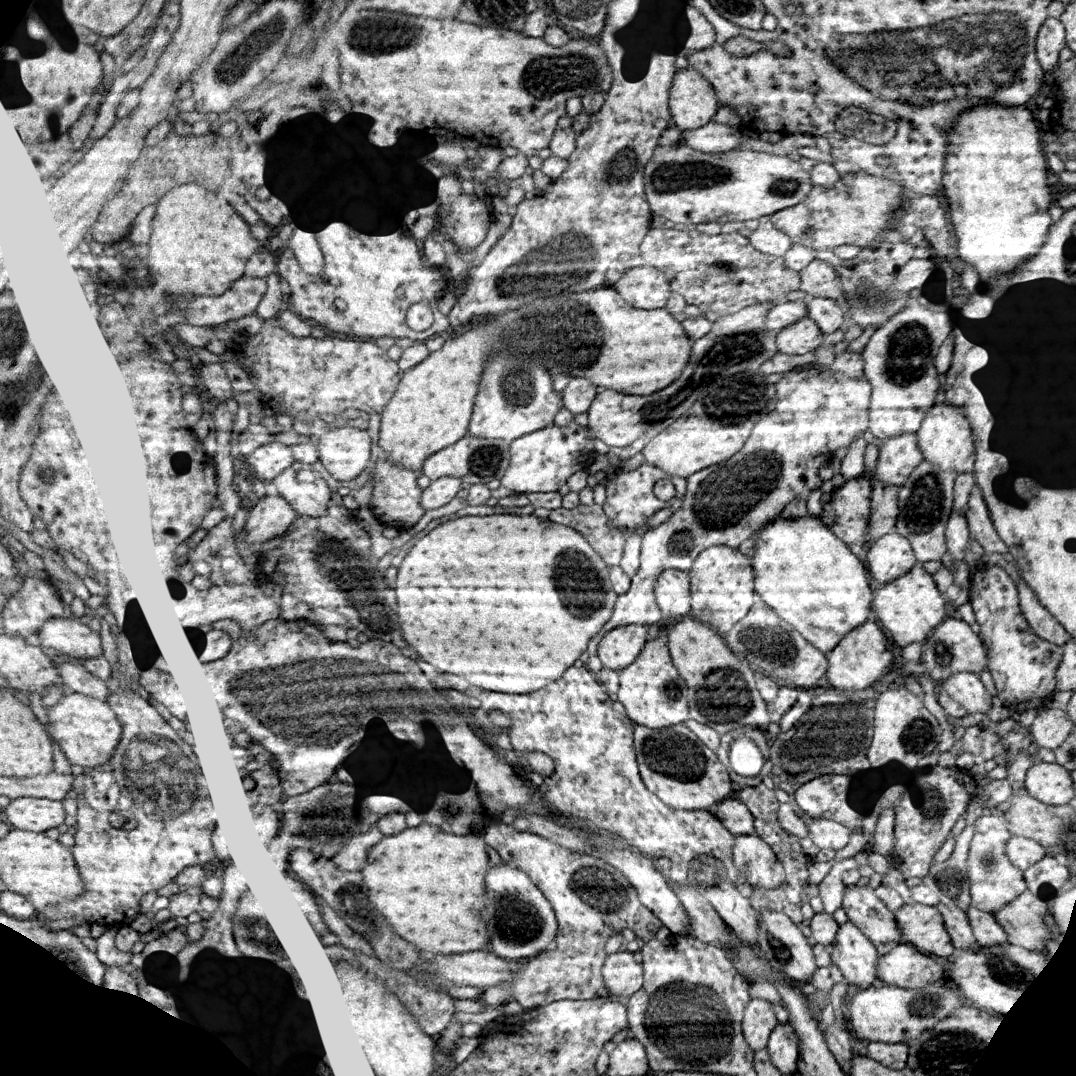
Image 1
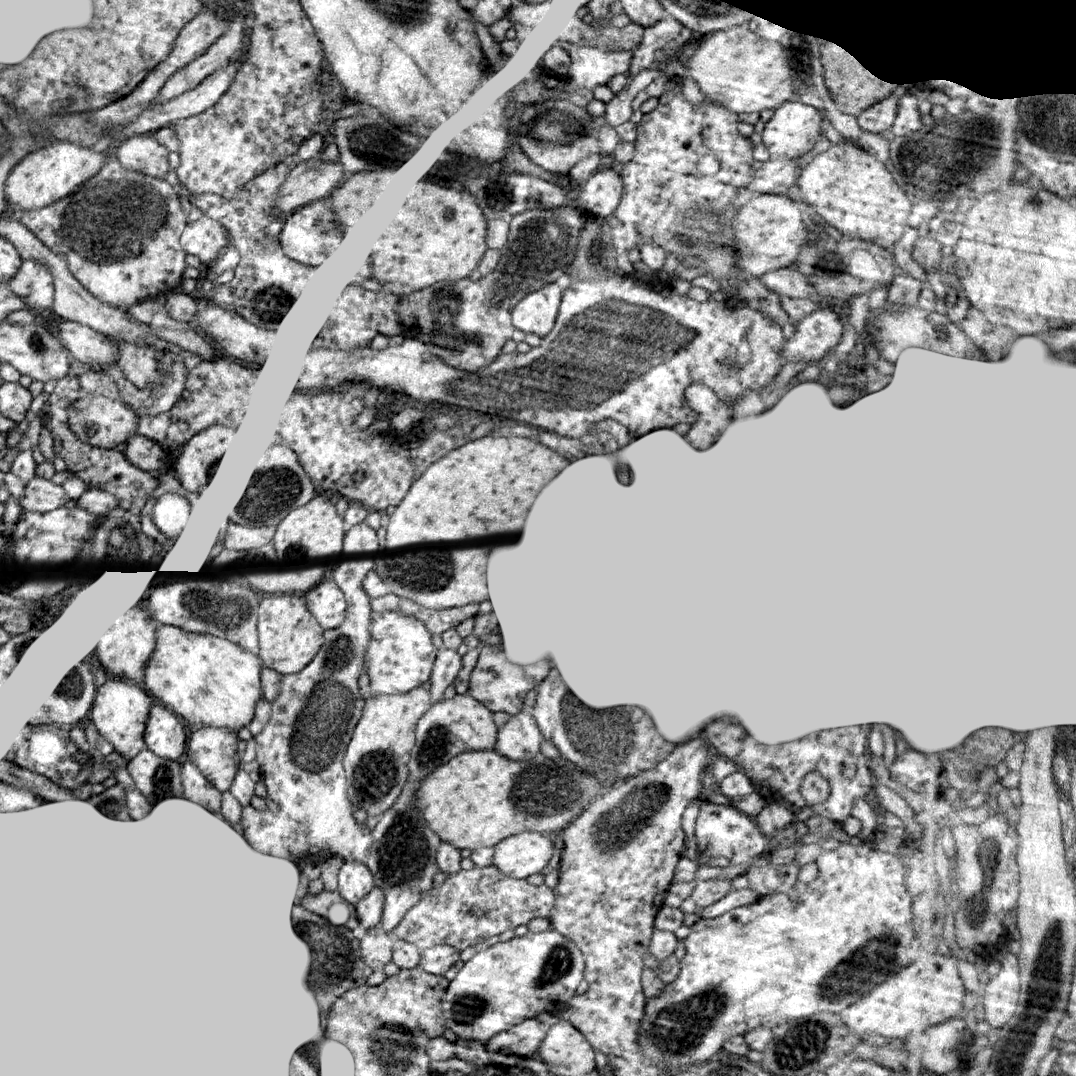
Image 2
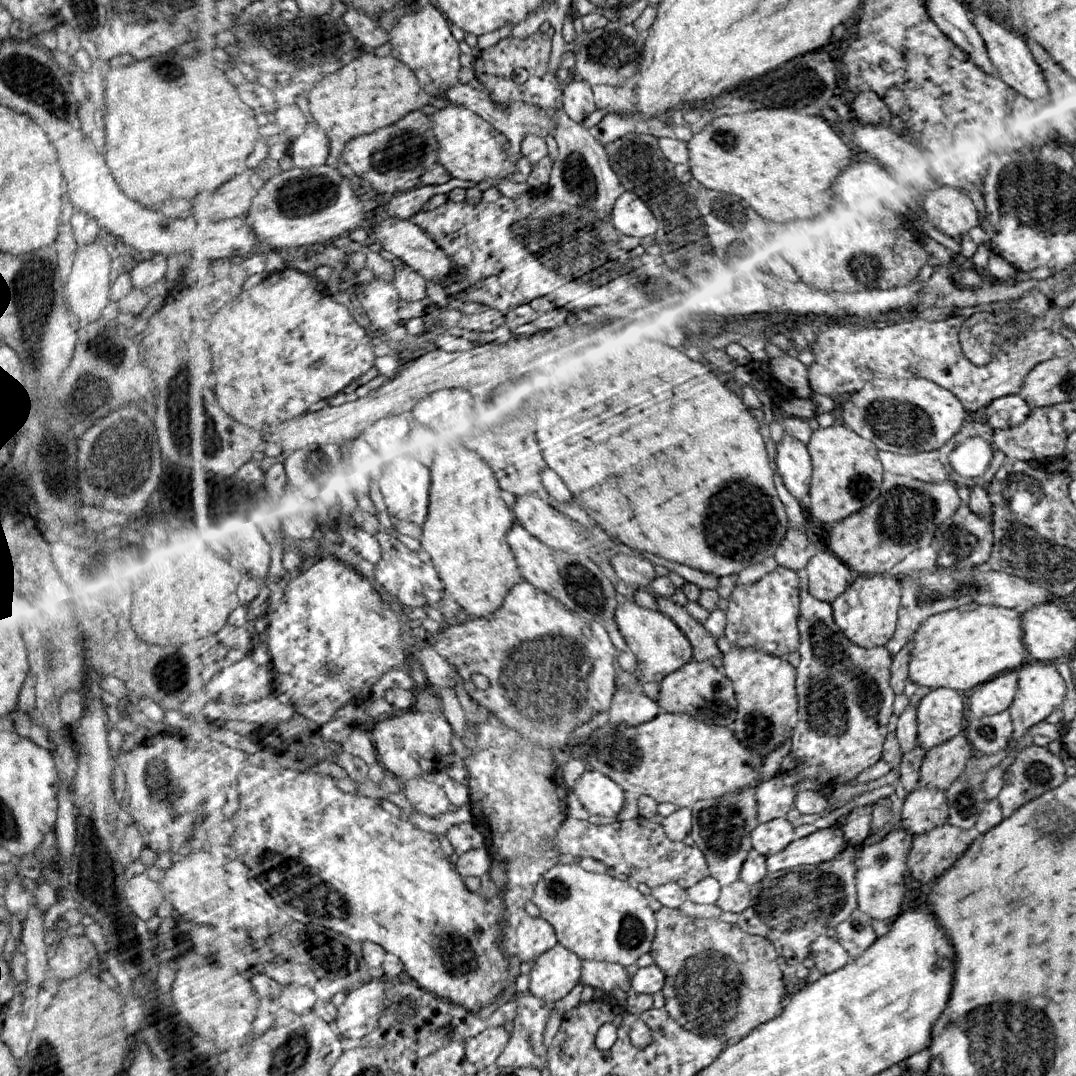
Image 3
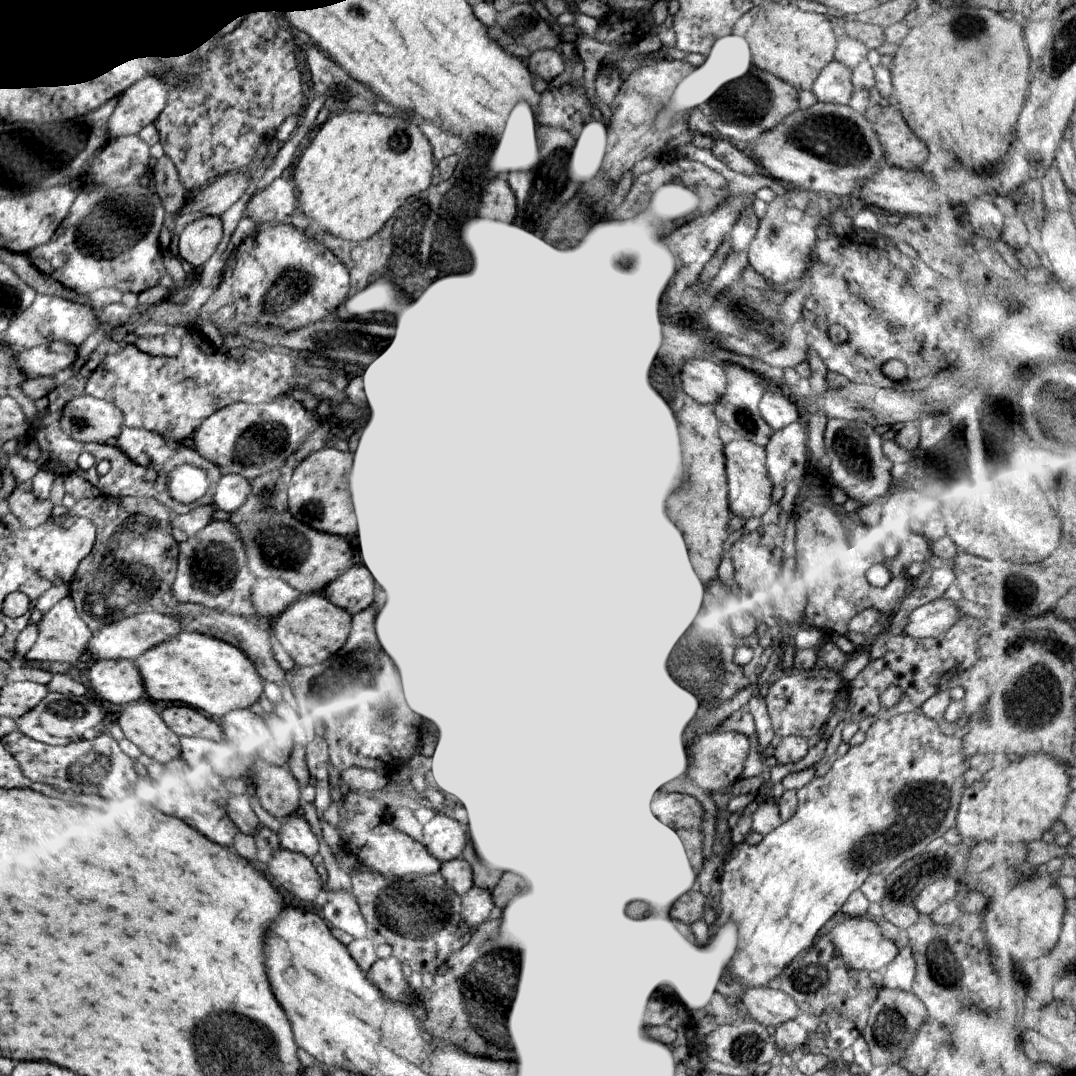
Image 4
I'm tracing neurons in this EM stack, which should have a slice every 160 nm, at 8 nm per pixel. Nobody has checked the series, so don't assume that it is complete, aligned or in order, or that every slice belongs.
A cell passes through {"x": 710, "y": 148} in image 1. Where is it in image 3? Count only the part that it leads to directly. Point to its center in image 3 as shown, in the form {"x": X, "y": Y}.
{"x": 612, "y": 979}

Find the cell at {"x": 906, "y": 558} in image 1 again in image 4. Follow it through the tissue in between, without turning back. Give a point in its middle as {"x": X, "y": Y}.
{"x": 189, "y": 722}

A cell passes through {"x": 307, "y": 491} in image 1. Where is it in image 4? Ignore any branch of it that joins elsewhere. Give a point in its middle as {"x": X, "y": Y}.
{"x": 703, "y": 380}

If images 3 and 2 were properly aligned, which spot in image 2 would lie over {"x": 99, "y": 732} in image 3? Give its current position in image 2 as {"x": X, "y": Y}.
{"x": 1032, "y": 814}

